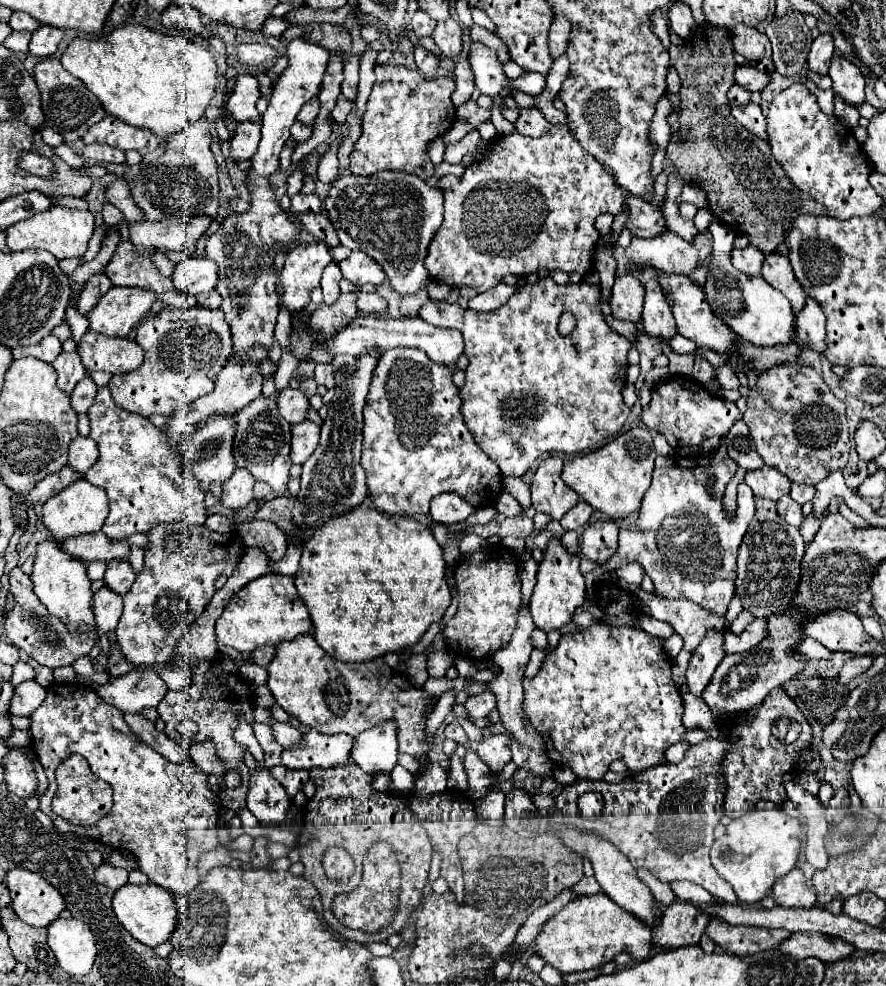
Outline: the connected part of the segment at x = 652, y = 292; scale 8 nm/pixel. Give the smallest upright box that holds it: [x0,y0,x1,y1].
[643,281,677,339]

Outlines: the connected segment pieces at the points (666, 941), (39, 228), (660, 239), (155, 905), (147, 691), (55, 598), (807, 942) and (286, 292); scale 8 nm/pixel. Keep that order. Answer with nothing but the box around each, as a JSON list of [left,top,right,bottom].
[[653,901,709,951],[7,207,95,259],[627,231,697,275],[113,883,181,947],[95,671,167,713],[31,537,95,633],[779,933,857,963],[277,243,331,313]]

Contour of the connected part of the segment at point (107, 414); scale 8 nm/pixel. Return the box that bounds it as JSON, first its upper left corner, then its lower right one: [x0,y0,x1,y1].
[85,387,207,539]

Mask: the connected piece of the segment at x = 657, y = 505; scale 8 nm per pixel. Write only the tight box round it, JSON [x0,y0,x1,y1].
[605,445,755,615]

